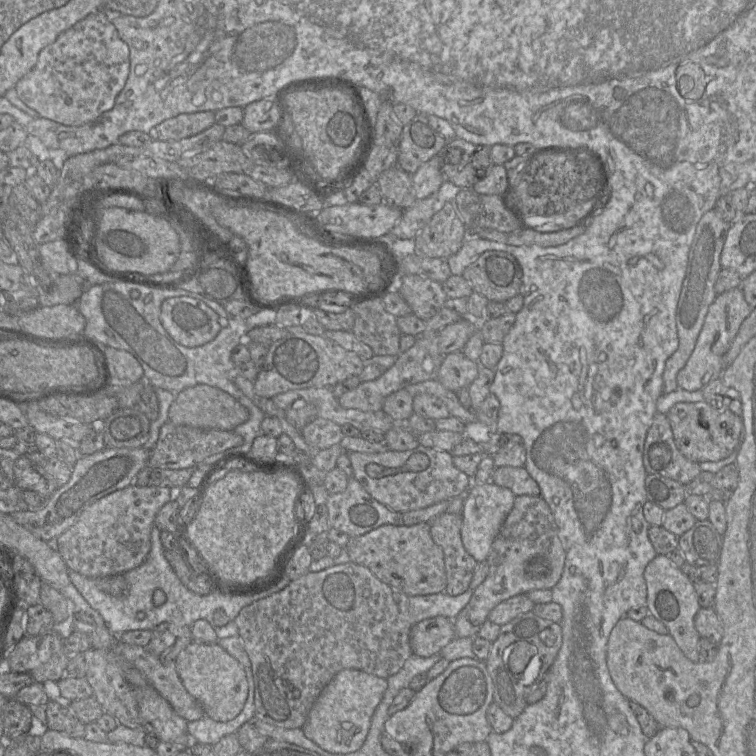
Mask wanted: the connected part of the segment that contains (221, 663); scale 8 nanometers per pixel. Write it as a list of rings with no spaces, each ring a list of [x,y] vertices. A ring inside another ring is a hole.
[[[192,641],[176,659],[177,673],[186,690],[202,706],[207,717],[227,722],[237,717],[248,697],[248,682],[244,667],[218,643]]]

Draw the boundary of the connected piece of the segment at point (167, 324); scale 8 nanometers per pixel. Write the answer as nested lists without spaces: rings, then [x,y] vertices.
[[[178,296],[165,299],[161,305],[160,321],[167,333],[177,343],[197,347],[212,341],[227,325],[203,301]]]

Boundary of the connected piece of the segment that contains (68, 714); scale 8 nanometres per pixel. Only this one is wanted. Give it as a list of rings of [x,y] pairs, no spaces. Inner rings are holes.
[[[60,698],[50,699],[46,704],[46,728],[66,733],[75,738],[85,736],[86,724],[71,711],[68,703]]]

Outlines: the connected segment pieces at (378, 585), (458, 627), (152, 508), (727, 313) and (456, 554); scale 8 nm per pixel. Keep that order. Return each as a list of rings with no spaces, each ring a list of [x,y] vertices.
[[[349,561],[318,572],[309,571],[284,589],[243,607],[236,617],[252,665],[257,720],[285,728],[302,728],[324,687],[341,670],[357,669],[387,679],[413,653],[409,596],[379,580],[367,567]]]
[[[515,496],[513,507],[505,518],[487,557],[489,572],[473,591],[468,604],[453,620],[455,637],[477,636],[488,615],[501,602],[536,589],[552,589],[560,580],[566,553],[558,535],[554,516],[539,496]]]
[[[136,484],[114,491],[86,508],[76,522],[53,542],[55,549],[69,570],[88,578],[104,578],[130,571],[145,561],[151,548],[151,531],[155,517],[174,495],[175,490],[169,487],[140,487]]]
[[[733,288],[717,294],[708,309],[693,352],[684,367],[677,373],[678,388],[687,391],[701,391],[712,380],[720,378],[724,369],[724,356],[734,341],[740,325],[753,309],[747,303],[741,288]]]
[[[442,513],[431,522],[426,523],[430,524],[430,532],[434,542],[443,550],[446,572],[445,592],[451,596],[464,593],[469,589],[478,562],[466,551],[462,543],[462,514]]]

